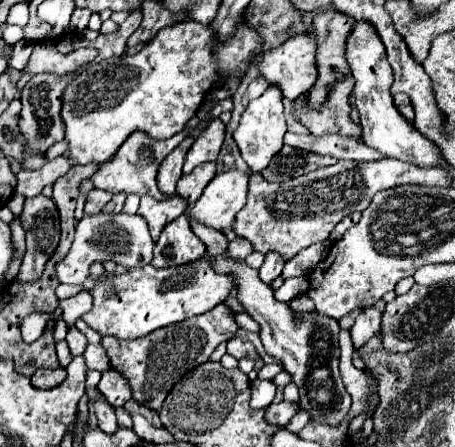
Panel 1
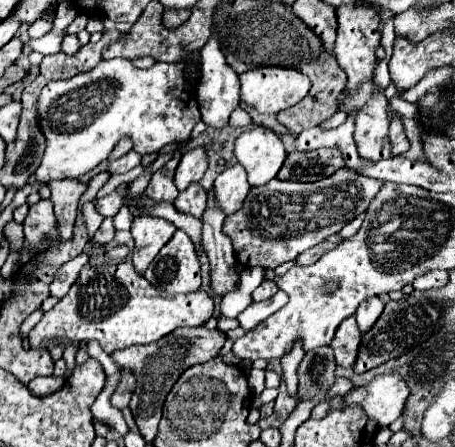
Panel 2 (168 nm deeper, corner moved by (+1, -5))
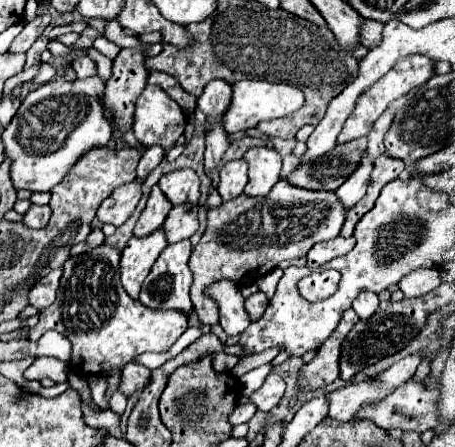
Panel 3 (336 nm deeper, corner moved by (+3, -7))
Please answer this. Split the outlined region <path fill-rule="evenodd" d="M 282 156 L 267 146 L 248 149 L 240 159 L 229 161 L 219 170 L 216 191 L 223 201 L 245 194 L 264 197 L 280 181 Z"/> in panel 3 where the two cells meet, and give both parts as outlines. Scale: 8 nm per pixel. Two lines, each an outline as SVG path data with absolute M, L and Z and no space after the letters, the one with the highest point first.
M267 146L248 149L244 154L248 163L248 182L244 194L264 197L280 181L282 156L275 148Z
M243 157L229 161L219 170L219 181L216 191L223 201L230 201L244 194L244 187L248 182L248 163Z

